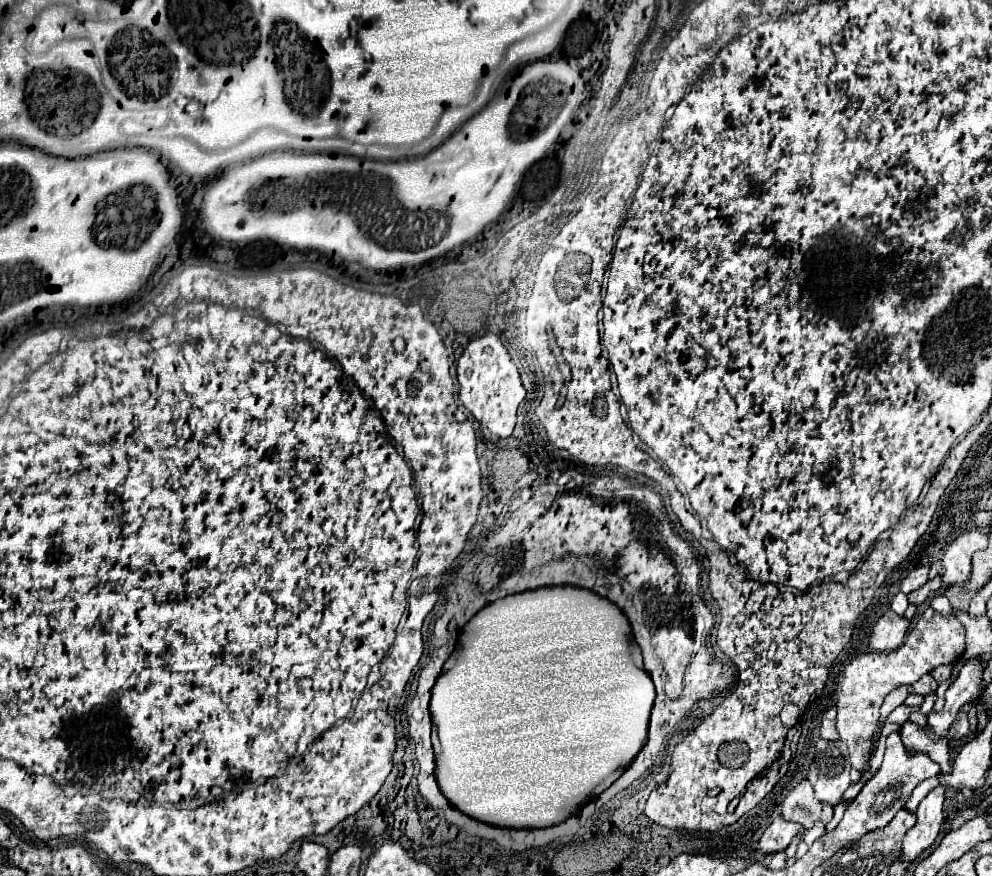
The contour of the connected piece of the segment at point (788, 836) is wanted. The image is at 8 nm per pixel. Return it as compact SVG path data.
M776 818L762 834L760 838L760 850L766 854L774 854L774 852L782 852L794 836L798 836L800 832L800 824L796 822L786 822L784 818Z

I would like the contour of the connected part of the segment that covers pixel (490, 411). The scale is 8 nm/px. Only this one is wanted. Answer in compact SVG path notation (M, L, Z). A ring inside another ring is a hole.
M494 332L484 336L474 336L456 362L458 382L460 382L460 402L470 410L470 414L486 426L498 438L508 438L516 424L516 408L526 396L526 390L520 380L520 372L510 360L502 340Z

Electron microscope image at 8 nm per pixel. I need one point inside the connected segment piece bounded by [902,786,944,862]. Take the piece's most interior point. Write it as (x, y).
(922, 836)

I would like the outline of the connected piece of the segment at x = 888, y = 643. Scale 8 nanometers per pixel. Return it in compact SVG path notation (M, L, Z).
M888 610L872 628L870 634L870 648L872 650L894 650L904 642L904 636L910 628L910 620L904 616L898 616L896 612Z

